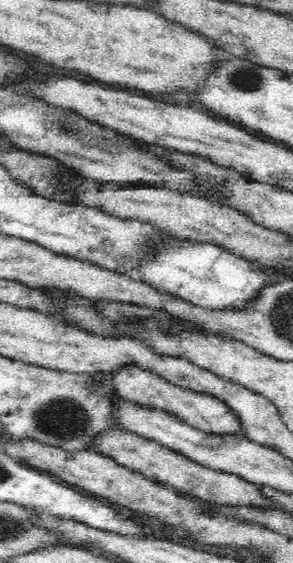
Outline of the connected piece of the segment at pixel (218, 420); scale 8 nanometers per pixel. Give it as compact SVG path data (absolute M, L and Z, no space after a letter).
M135 366L114 372L112 385L116 396L140 408L173 414L179 421L202 432L223 437L244 437L245 432L242 430L240 415L221 398L214 397L214 395L196 393L183 389L181 386L174 386L163 378Z

